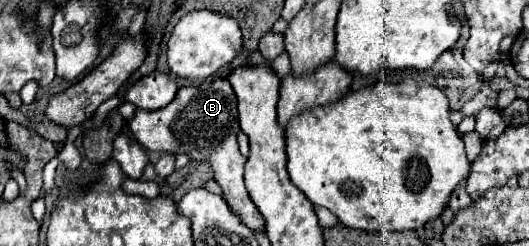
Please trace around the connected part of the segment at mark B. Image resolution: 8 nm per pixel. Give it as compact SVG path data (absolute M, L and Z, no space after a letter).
M206 80L198 86L186 86L178 90L176 98L162 110L136 110L136 116L128 122L134 138L148 150L186 154L194 162L204 162L212 168L214 180L222 186L224 198L232 212L242 216L242 224L254 230L264 230L264 218L250 200L244 186L246 158L238 150L238 110L236 96L228 80Z

